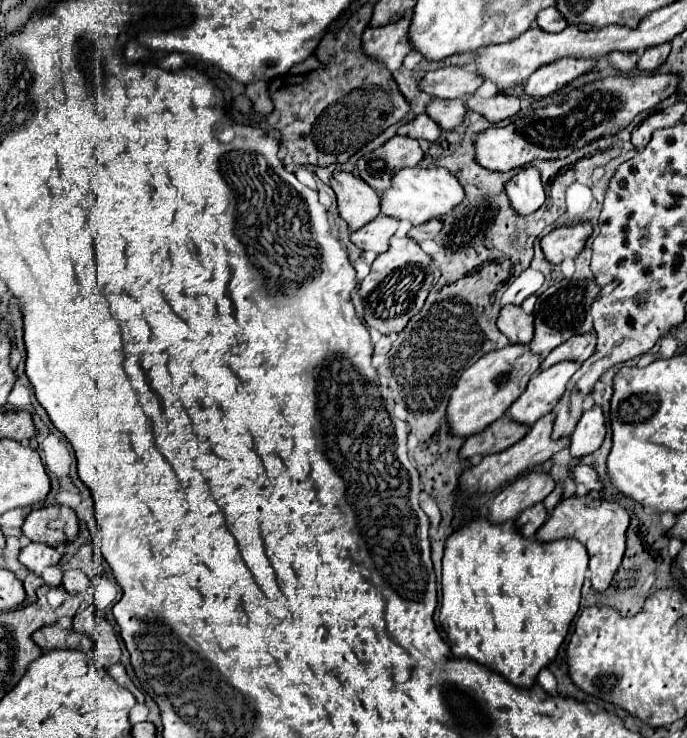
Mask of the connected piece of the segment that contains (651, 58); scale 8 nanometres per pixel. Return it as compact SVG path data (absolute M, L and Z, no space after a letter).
M662 43L662 45L648 47L646 51L640 53L638 69L640 71L656 71L666 61L668 53L670 53L670 43Z

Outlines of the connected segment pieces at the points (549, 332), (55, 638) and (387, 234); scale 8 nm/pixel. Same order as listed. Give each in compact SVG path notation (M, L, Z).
M560 281L548 287L536 303L534 309L534 339L530 351L548 355L554 347L568 341L572 335L582 335L592 329L590 305L600 297L600 287L594 281Z
M58 623L38 629L32 635L32 639L44 651L50 651L50 649L78 649L84 653L92 651L92 641L86 635L76 633L72 629L62 629Z
M380 215L376 219L372 219L370 223L366 223L364 227L360 227L358 231L354 231L350 235L350 241L362 251L372 251L372 253L380 255L388 249L388 241L396 233L398 223L400 223L398 219Z

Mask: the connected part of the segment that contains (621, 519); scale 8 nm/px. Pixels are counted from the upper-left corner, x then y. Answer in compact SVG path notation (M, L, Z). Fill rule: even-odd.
M586 493L582 497L568 497L560 505L556 505L548 521L544 523L544 527L540 527L540 531L536 533L536 539L546 543L546 541L562 539L562 537L574 537L580 543L584 543L590 555L589 575L592 587L596 591L604 591L610 585L622 561L624 549L626 549L628 525L630 525L630 517L622 505L614 501L606 501L598 497L596 493Z

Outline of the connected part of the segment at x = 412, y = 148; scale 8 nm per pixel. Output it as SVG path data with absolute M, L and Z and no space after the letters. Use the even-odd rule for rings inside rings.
M394 135L384 145L362 155L356 163L358 175L376 191L386 191L392 185L392 175L404 167L416 167L424 157L420 145L412 137Z

